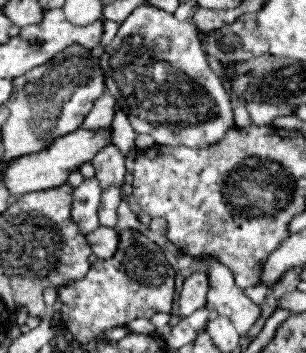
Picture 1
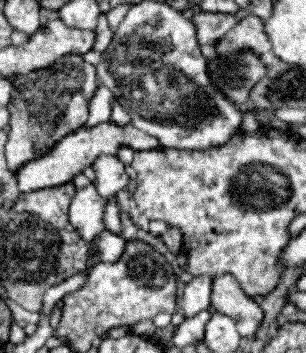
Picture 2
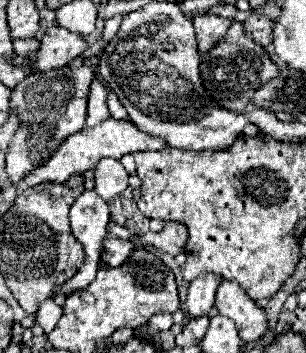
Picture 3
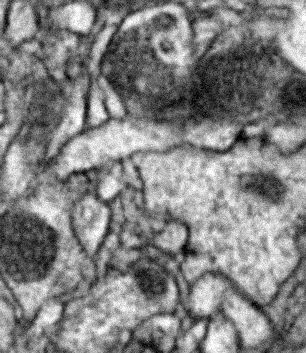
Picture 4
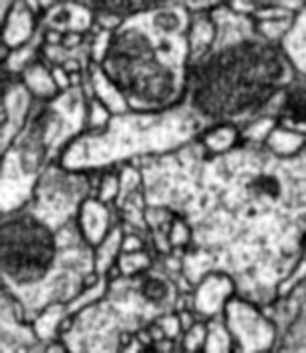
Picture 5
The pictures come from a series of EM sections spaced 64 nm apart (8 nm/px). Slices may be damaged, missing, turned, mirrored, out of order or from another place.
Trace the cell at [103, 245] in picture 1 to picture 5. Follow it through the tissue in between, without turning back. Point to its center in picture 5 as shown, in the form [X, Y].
[128, 264]

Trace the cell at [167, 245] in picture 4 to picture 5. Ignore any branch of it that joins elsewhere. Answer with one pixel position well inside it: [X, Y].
[179, 230]

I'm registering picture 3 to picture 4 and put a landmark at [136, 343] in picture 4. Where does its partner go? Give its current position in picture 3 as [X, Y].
[136, 343]

